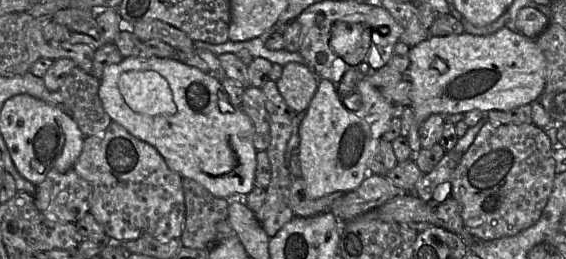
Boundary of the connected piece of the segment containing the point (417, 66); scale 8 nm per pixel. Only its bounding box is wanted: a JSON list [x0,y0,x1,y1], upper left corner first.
[406,27,546,155]

